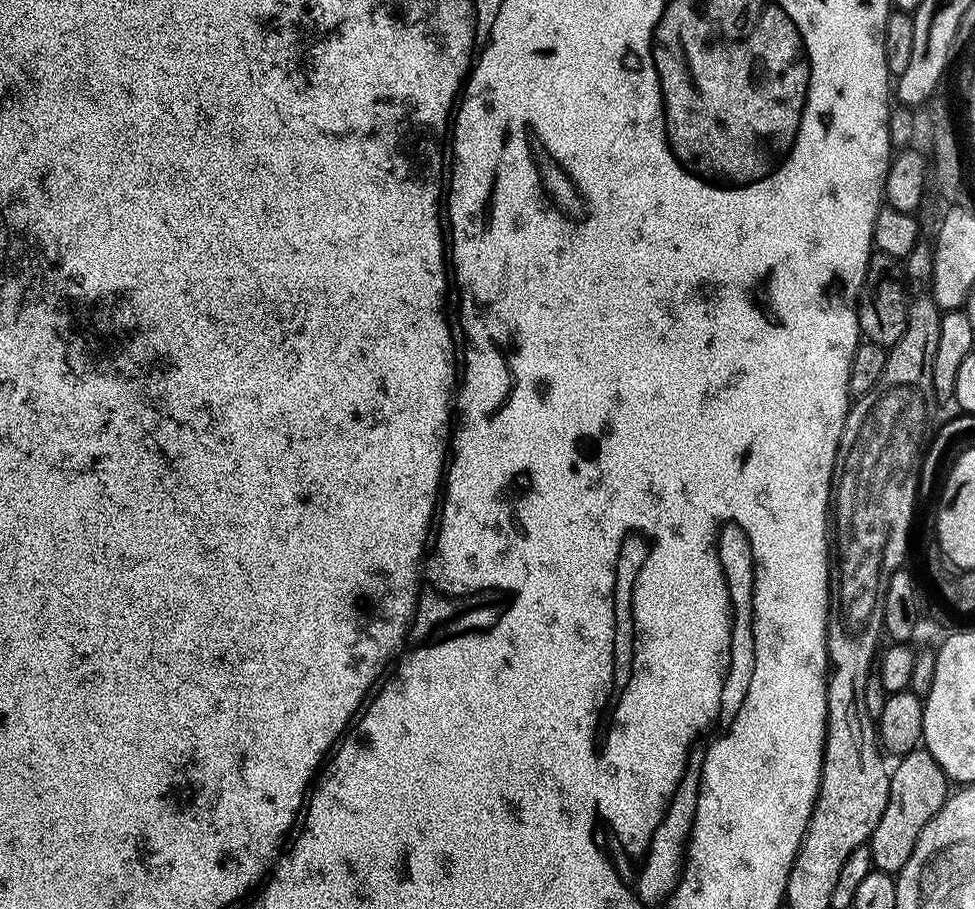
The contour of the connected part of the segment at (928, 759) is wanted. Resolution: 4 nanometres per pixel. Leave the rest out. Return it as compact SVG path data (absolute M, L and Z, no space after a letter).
M926 750L908 752L895 761L889 778L889 801L874 827L870 839L872 846L871 867L877 872L898 874L906 862L910 862L910 854L914 854L914 842L918 842L918 834L938 814L944 801L950 795L950 781L938 762Z

